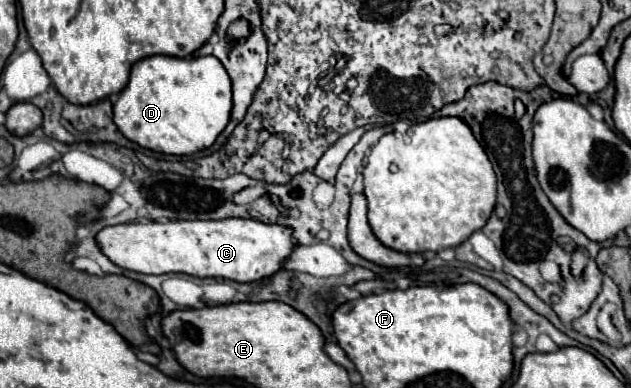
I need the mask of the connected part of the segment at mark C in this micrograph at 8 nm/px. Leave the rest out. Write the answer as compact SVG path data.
M218 219L218 221L136 221L106 227L96 235L96 241L104 255L138 273L162 275L184 273L192 277L230 279L238 283L252 283L272 277L284 267L288 255L292 255L296 241L292 229L276 223L262 223L256 219Z

